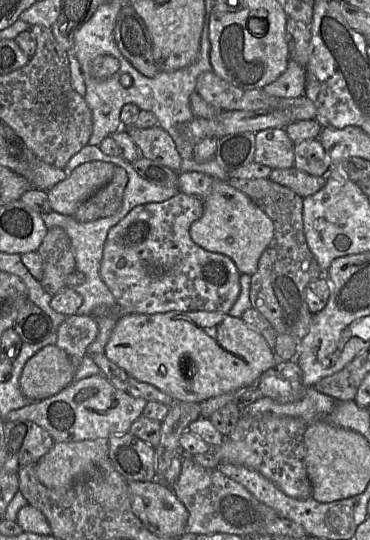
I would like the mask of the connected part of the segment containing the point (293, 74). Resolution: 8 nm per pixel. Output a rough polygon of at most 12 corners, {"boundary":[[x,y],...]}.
{"boundary":[[290,59],[263,90],[275,97],[304,95],[306,68]]}

